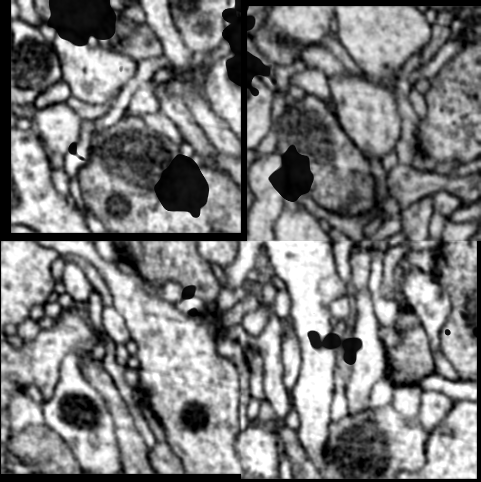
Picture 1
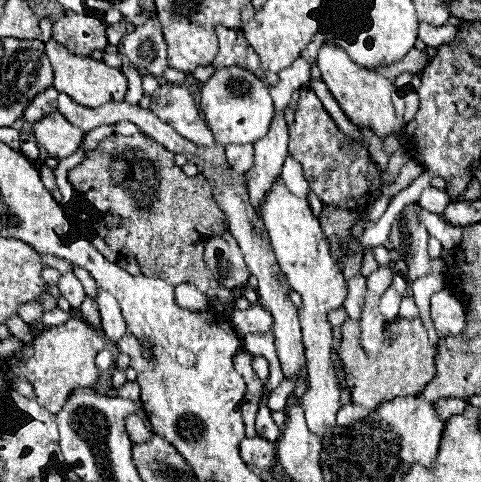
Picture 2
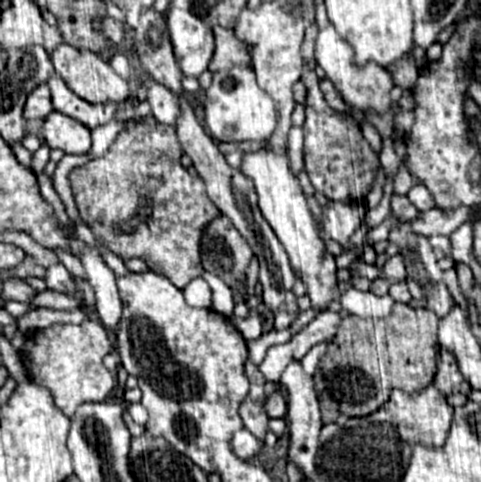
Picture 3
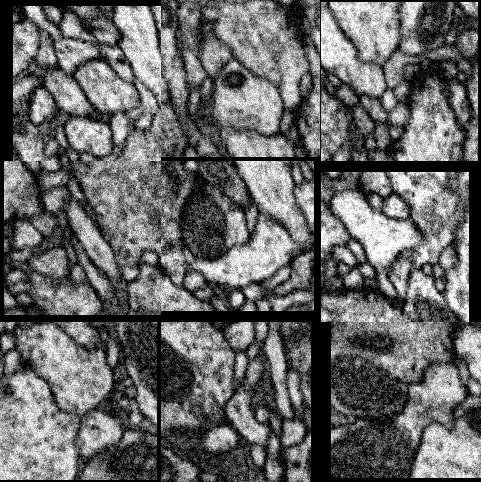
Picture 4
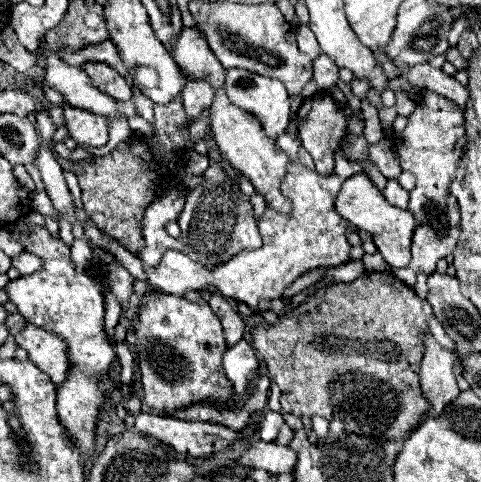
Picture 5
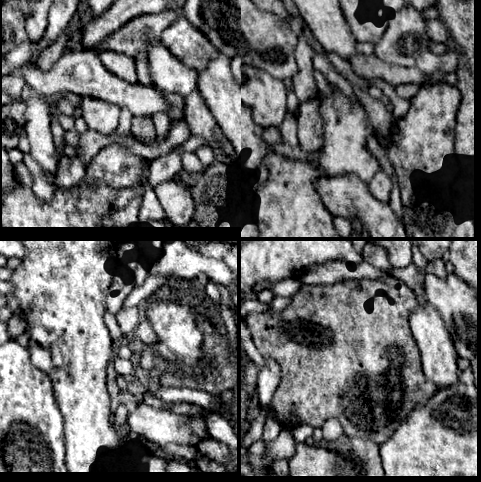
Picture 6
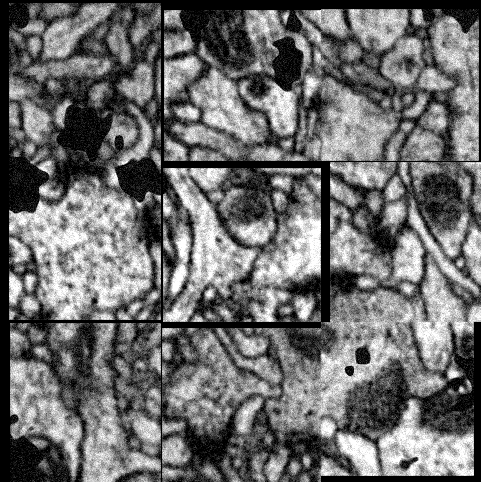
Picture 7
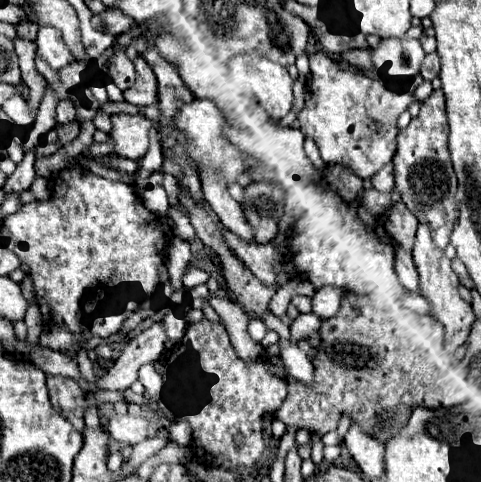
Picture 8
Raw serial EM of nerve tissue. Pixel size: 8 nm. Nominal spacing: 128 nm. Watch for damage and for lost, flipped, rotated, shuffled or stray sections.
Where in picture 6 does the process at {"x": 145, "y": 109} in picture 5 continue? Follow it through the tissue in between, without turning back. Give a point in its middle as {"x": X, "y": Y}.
{"x": 162, "y": 122}

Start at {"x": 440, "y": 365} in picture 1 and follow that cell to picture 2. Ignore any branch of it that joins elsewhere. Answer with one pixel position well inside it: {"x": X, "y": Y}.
{"x": 423, "y": 288}

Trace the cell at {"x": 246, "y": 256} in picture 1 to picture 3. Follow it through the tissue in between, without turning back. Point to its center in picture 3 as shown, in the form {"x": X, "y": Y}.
{"x": 273, "y": 34}

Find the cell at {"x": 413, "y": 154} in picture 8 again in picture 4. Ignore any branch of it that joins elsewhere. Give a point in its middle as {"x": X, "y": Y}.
{"x": 433, "y": 143}

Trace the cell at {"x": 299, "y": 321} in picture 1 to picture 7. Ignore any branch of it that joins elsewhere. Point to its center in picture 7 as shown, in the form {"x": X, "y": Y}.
{"x": 224, "y": 110}

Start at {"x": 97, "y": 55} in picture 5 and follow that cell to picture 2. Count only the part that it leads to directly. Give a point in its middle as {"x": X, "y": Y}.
{"x": 19, "y": 22}

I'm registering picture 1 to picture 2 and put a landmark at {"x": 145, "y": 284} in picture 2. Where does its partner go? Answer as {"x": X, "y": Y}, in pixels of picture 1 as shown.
{"x": 145, "y": 276}

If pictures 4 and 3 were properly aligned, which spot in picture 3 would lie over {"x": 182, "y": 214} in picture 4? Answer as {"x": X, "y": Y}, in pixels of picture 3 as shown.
{"x": 189, "y": 225}

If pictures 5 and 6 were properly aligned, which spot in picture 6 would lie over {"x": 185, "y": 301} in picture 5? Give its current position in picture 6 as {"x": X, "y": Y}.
{"x": 181, "y": 291}

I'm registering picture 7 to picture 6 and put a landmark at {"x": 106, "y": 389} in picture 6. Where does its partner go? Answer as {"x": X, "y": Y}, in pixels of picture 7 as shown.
{"x": 120, "y": 400}

